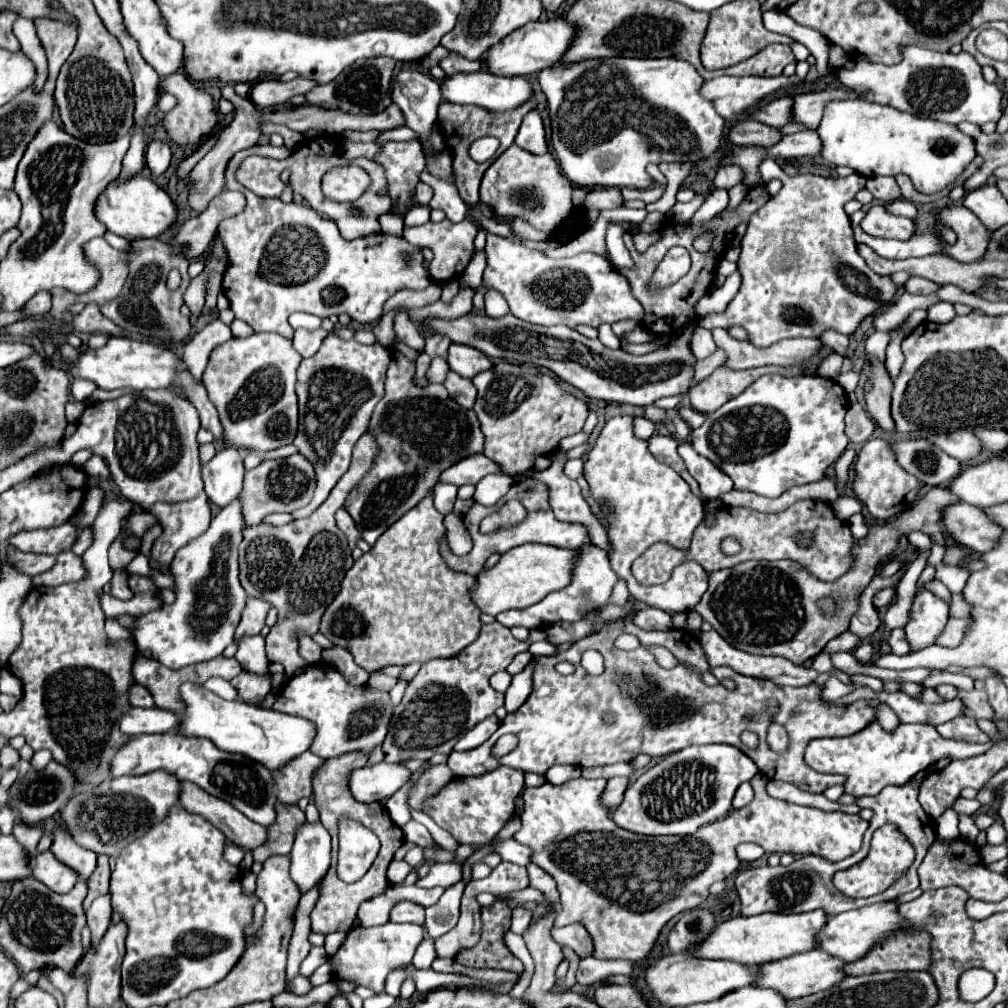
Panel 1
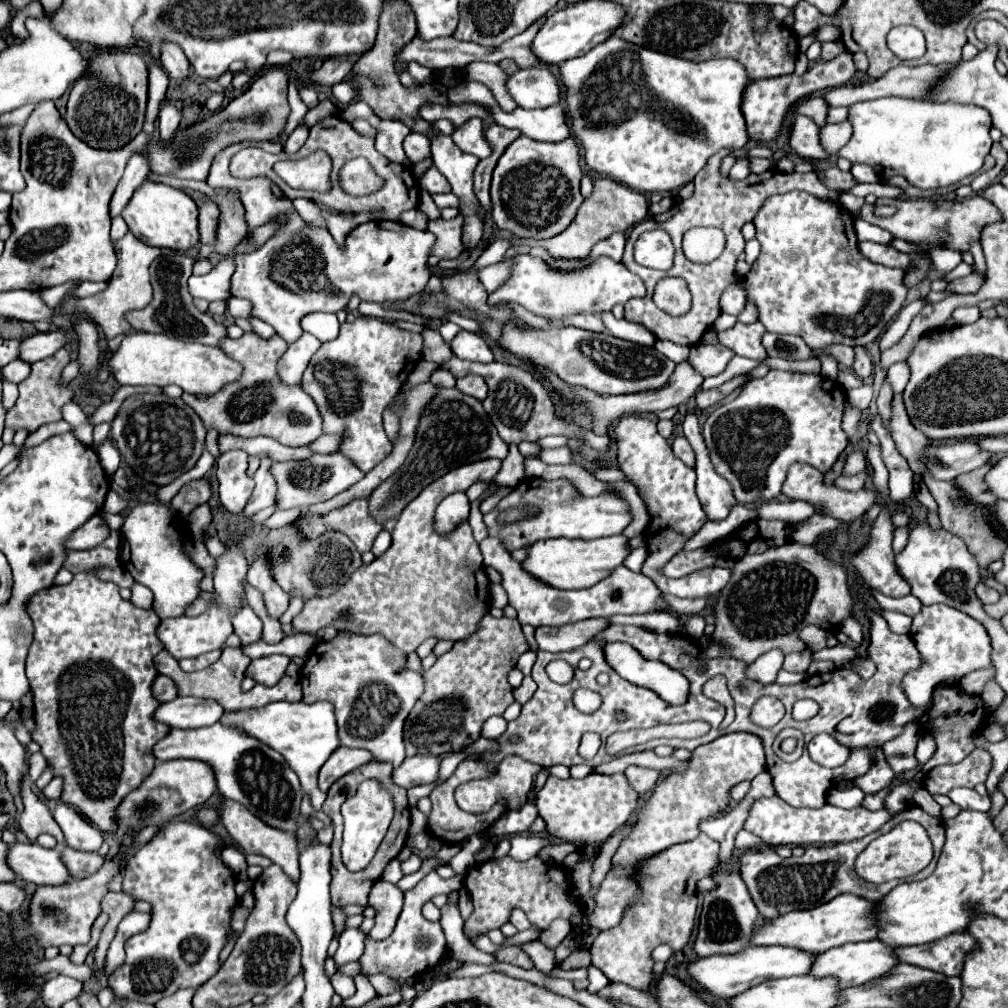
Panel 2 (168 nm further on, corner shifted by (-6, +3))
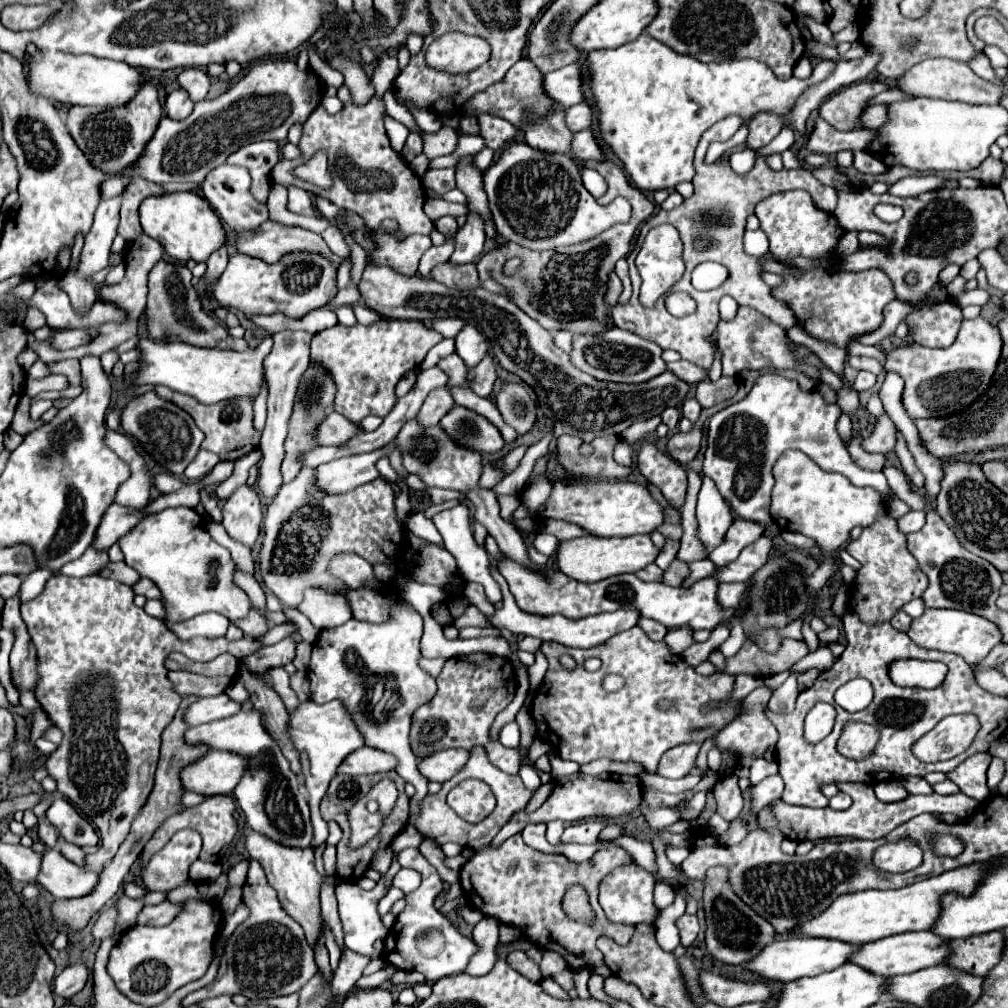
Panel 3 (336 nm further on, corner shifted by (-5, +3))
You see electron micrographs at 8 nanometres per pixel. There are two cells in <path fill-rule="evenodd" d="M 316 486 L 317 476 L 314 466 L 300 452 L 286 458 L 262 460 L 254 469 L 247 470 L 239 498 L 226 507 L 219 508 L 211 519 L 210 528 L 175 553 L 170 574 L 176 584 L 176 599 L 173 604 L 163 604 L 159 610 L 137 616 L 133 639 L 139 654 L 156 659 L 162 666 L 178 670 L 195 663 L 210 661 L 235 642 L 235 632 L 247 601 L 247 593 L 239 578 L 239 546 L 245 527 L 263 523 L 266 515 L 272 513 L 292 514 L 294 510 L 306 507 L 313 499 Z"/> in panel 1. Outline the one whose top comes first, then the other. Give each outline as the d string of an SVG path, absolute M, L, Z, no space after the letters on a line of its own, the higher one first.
M292 455L274 460L262 460L254 469L245 472L243 491L239 496L243 503L243 514L247 526L263 523L266 515L289 513L306 507L313 499L317 486L317 476L311 461L304 455Z
M237 498L235 501L232 501L232 503L229 503L226 507L219 508L217 514L215 514L211 519L210 528L203 535L200 535L197 537L197 539L193 539L193 541L189 541L185 547L178 549L178 551L175 553L173 561L171 562L170 574L176 584L175 601L171 605L163 604L163 607L159 608L159 610L139 615L137 616L137 620L135 620L133 639L138 647L139 654L156 659L159 663L162 663L162 666L178 670L182 669L182 667L186 667L195 663L202 663L203 661L210 661L210 659L218 657L218 655L221 655L221 653L226 650L226 647L230 646L231 643L236 641L235 632L241 621L242 610L244 607L246 607L247 601L247 593L244 587L242 587L239 578L239 546L243 539L243 532L245 527L247 527L247 523L245 522L243 514L243 503L241 498Z

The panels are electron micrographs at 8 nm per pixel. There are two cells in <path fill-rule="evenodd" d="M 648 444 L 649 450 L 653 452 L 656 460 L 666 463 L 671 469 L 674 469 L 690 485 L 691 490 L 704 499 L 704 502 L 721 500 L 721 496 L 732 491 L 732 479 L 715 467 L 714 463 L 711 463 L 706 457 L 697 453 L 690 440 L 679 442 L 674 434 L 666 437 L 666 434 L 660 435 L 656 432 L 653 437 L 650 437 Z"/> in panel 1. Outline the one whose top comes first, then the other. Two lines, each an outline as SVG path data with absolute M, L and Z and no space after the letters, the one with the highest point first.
M656 432L653 437L650 437L648 444L649 450L653 452L656 460L669 465L680 477L685 479L693 492L699 492L698 482L695 482L694 477L687 471L686 464L684 464L682 457L679 455L679 441L675 438L674 434L666 437L666 434L660 435Z
M690 440L679 442L678 452L686 464L687 471L698 482L698 495L704 502L721 500L721 496L732 491L733 482L706 457L697 453Z

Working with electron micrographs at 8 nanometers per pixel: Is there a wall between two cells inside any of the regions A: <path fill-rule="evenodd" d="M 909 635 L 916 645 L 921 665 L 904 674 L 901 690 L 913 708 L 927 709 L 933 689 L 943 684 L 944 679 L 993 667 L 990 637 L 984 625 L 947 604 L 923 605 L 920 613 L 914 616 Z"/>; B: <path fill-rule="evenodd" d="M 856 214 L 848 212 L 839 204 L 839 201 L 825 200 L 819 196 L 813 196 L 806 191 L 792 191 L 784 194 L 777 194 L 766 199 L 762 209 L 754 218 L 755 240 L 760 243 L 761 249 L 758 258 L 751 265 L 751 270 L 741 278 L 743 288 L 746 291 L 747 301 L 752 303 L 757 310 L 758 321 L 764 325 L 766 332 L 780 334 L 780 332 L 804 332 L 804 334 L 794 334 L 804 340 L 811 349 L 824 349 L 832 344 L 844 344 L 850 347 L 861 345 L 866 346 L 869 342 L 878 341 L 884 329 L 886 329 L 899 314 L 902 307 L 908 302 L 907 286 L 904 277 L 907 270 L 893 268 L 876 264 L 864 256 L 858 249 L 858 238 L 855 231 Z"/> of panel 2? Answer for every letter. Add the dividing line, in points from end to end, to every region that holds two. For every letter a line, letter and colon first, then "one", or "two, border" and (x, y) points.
A: one
B: one

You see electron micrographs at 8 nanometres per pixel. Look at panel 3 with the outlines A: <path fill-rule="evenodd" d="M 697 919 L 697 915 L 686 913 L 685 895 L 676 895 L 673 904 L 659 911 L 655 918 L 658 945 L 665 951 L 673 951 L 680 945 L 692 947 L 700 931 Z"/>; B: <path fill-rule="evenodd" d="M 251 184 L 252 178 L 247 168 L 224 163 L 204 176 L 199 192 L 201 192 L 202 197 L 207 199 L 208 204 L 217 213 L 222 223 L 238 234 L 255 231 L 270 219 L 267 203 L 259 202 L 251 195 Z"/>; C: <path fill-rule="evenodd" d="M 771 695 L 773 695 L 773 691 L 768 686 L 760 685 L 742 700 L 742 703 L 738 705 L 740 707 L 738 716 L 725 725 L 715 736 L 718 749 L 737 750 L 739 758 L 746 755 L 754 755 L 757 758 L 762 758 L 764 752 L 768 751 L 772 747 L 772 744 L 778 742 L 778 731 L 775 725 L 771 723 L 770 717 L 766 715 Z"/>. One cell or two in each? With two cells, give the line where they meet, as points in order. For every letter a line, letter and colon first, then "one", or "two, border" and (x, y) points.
A: two, border (685, 913), (675, 921), (680, 944)
B: one
C: one

